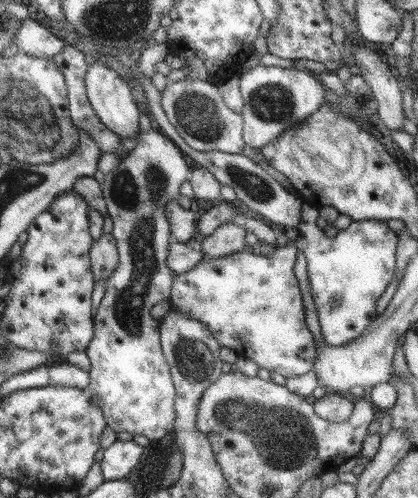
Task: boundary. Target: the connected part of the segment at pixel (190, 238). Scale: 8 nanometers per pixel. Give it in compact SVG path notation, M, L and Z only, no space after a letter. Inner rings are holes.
M178 200L166 204L165 215L171 226L171 243L193 243L197 239L198 213L195 209L184 209Z

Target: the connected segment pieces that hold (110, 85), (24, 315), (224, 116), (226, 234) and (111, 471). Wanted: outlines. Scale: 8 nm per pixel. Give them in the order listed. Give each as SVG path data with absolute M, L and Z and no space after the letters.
M99 61L88 67L85 74L85 85L90 105L98 118L121 139L136 139L140 135L139 116L140 108L134 102L128 81L106 64Z
M74 188L59 194L48 207L46 213L39 214L26 229L28 240L22 245L21 255L10 267L8 280L12 286L6 296L6 309L1 323L9 343L17 348L37 350L42 354L70 354L76 350L86 350L93 337L94 319L92 317L92 290L95 276L91 269L90 251L94 239L89 231L88 202Z
M192 78L170 81L161 93L161 106L190 148L202 152L220 150L232 154L242 153L245 145L243 116L228 108L214 83Z
M230 220L218 226L206 239L198 239L197 243L205 257L222 258L246 246L247 230L240 220Z
M116 440L112 446L105 450L102 458L102 474L105 481L114 481L128 477L128 474L136 468L144 446L136 444L134 440Z

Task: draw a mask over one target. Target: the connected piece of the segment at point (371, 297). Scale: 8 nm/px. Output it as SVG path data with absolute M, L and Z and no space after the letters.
M305 202L301 215L303 221L296 228L299 233L294 244L306 257L309 285L317 307L324 342L328 346L348 344L362 336L368 325L379 315L376 302L384 294L396 269L398 234L388 227L386 221L352 221L348 228L340 229L337 236L329 238L316 225L318 209Z

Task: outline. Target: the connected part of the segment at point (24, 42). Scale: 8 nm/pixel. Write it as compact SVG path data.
M31 18L22 19L22 26L12 42L12 45L17 46L16 52L47 59L58 54L64 48L64 42L48 29L43 22Z

